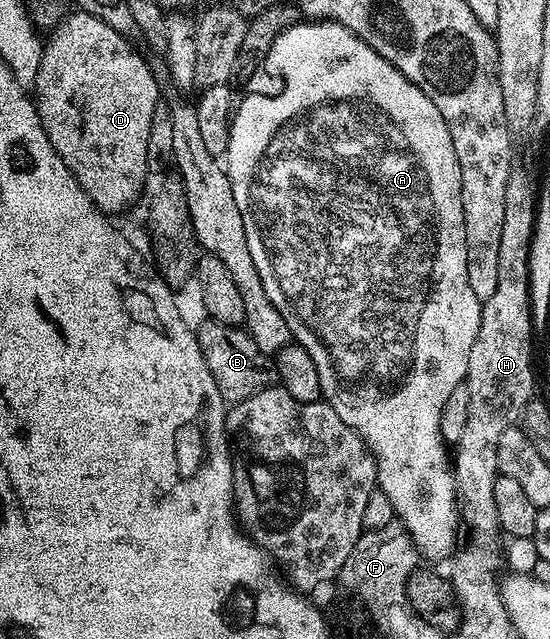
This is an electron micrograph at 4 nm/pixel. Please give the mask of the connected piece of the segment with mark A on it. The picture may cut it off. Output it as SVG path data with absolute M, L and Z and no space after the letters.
M328 21L296 23L291 29L287 29L287 33L283 33L283 37L279 37L275 48L276 59L278 69L285 74L285 88L278 95L249 95L242 103L240 100L236 104L233 122L229 125L227 153L223 156L223 166L231 181L231 193L235 193L235 205L239 205L239 213L243 213L243 229L247 229L247 246L251 249L251 258L255 261L255 269L259 269L259 277L263 277L263 289L267 289L267 297L273 302L275 309L279 309L279 313L283 313L283 321L287 321L290 336L296 342L301 343L307 349L307 353L311 353L311 357L315 361L315 369L319 373L324 402L328 403L331 409L335 409L335 413L339 413L339 417L344 423L351 429L355 429L355 433L369 446L369 452L377 460L377 487L383 493L387 493L387 501L391 501L393 514L405 527L405 534L413 538L414 545L417 546L418 552L424 558L426 555L429 559L447 558L446 560L448 560L454 554L455 548L453 549L453 546L457 543L459 488L450 452L449 455L445 452L447 444L445 438L441 436L441 410L443 405L447 405L447 397L451 397L451 393L455 393L455 389L465 383L471 345L475 345L475 337L479 333L481 324L482 300L475 297L475 292L471 290L471 285L467 281L467 233L463 225L459 157L455 157L455 145L451 141L447 121L443 121L443 113L439 113L439 109L435 109L431 97L427 97L427 93L423 93L423 89L419 89L407 77L403 77L403 73L399 73L399 69L395 69L395 65L391 65L386 59L379 57L379 53L375 53L375 49L371 49L371 45L367 45L355 33L351 33L351 29L338 23Z

